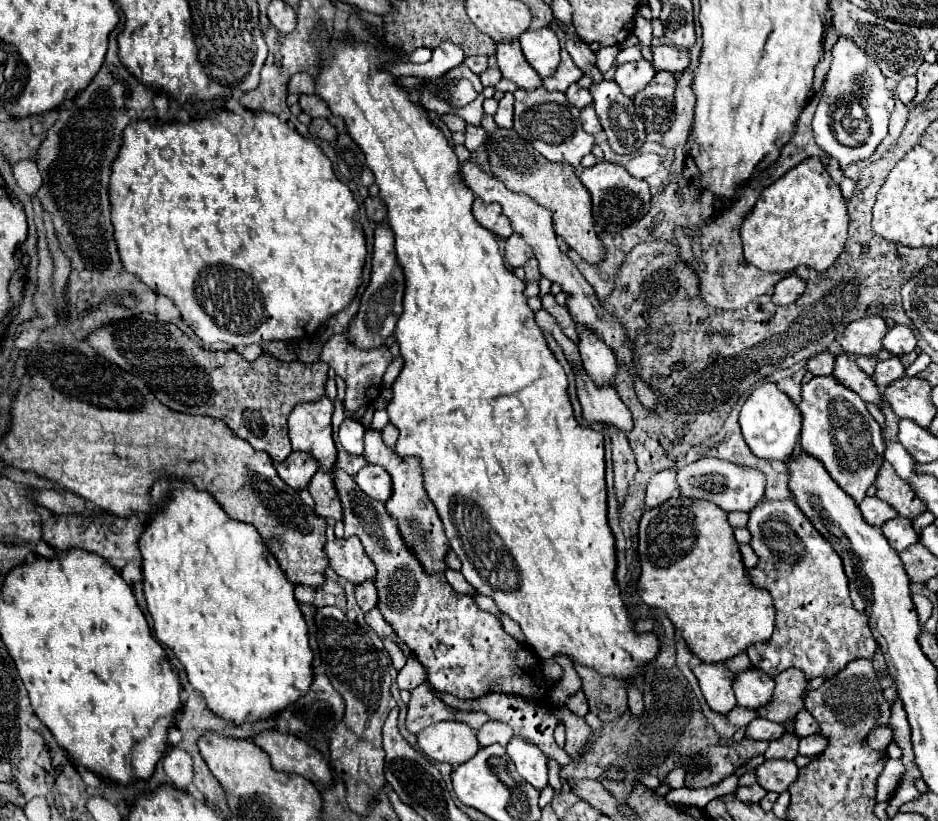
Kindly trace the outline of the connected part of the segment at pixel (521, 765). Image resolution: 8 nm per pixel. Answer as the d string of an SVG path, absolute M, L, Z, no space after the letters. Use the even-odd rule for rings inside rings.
M515 736L507 744L507 754L515 762L517 772L525 782L539 792L547 786L547 756L537 746Z

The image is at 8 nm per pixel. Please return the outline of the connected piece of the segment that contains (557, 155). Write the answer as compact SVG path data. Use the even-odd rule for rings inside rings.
M543 86L535 90L515 90L515 126L519 136L523 136L533 148L551 162L567 162L573 168L581 164L581 158L587 156L595 138L583 130L579 124L579 110L567 104L563 92L547 92Z

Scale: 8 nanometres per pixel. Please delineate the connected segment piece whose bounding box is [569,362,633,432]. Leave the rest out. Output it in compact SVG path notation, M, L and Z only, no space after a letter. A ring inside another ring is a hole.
M569 362L577 380L577 396L583 408L583 418L587 422L599 422L605 426L615 426L621 432L629 432L633 428L631 412L621 402L613 386L599 388L585 370L577 368L573 362Z

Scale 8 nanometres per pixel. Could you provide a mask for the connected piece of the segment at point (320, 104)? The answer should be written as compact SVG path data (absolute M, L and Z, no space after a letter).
M301 94L299 98L299 106L305 114L309 114L311 118L317 118L317 116L323 116L323 118L329 118L331 116L331 110L327 106L325 100L321 100L319 96L307 96L307 94Z

